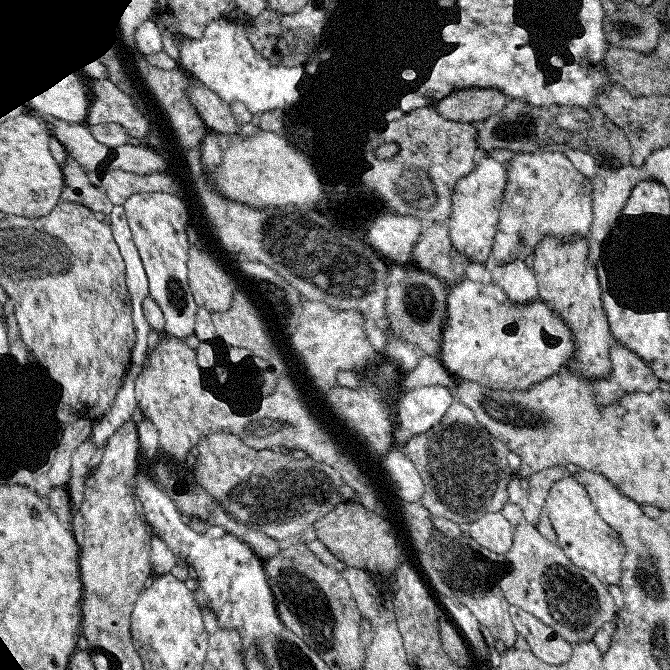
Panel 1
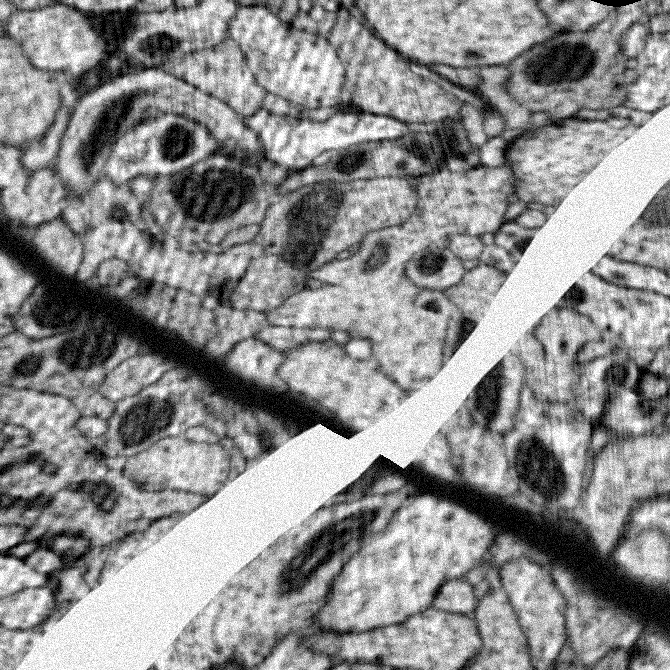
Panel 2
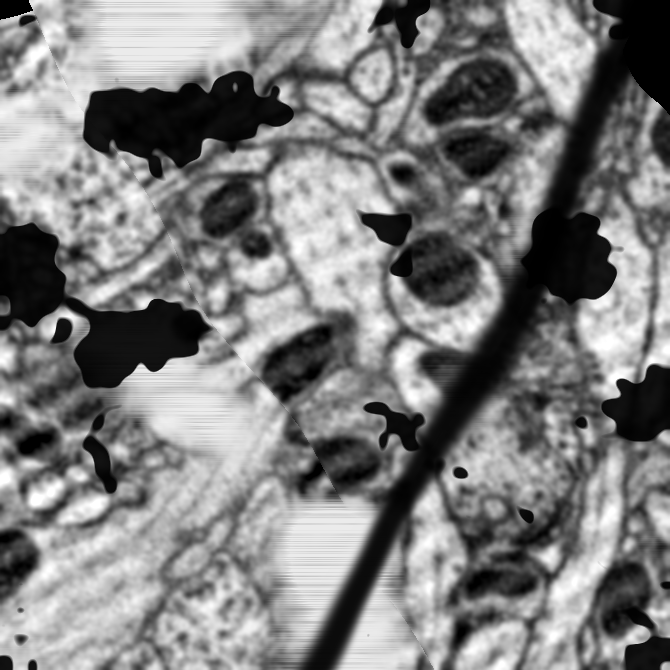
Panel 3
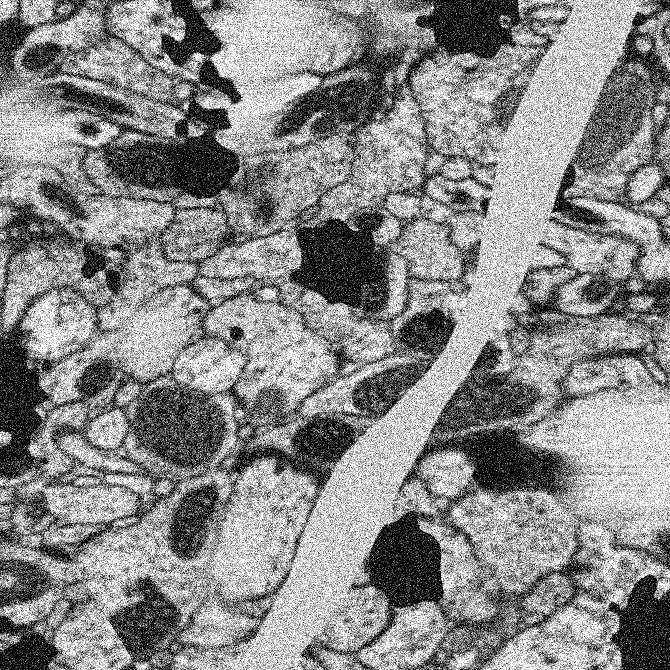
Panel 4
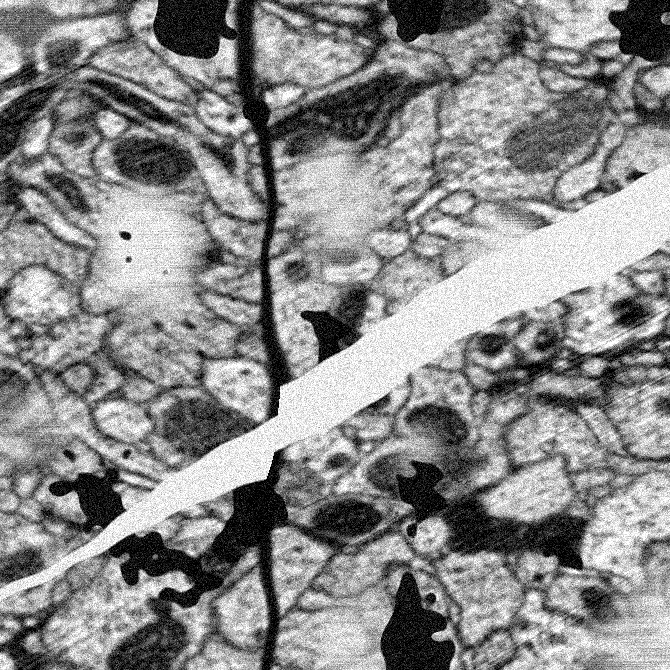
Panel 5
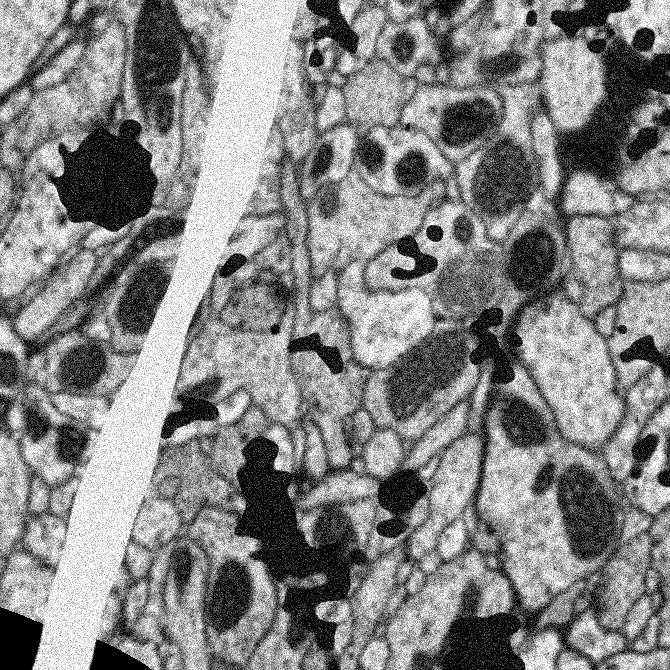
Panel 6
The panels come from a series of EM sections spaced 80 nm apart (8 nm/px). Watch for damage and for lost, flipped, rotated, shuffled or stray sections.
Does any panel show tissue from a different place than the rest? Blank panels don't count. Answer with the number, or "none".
3

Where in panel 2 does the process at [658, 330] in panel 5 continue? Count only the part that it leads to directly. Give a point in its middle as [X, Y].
[629, 276]

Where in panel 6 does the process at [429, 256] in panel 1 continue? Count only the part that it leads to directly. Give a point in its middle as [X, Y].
[593, 282]

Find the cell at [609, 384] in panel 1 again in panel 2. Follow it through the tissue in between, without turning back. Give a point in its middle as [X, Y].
[288, 666]

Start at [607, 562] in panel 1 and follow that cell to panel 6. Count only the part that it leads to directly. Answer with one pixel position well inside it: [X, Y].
[458, 475]

